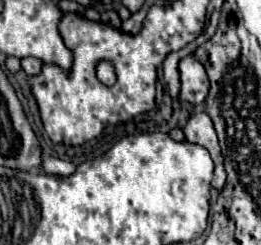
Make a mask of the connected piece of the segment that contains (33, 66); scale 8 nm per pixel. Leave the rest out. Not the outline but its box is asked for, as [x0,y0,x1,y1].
[21,57,41,75]

